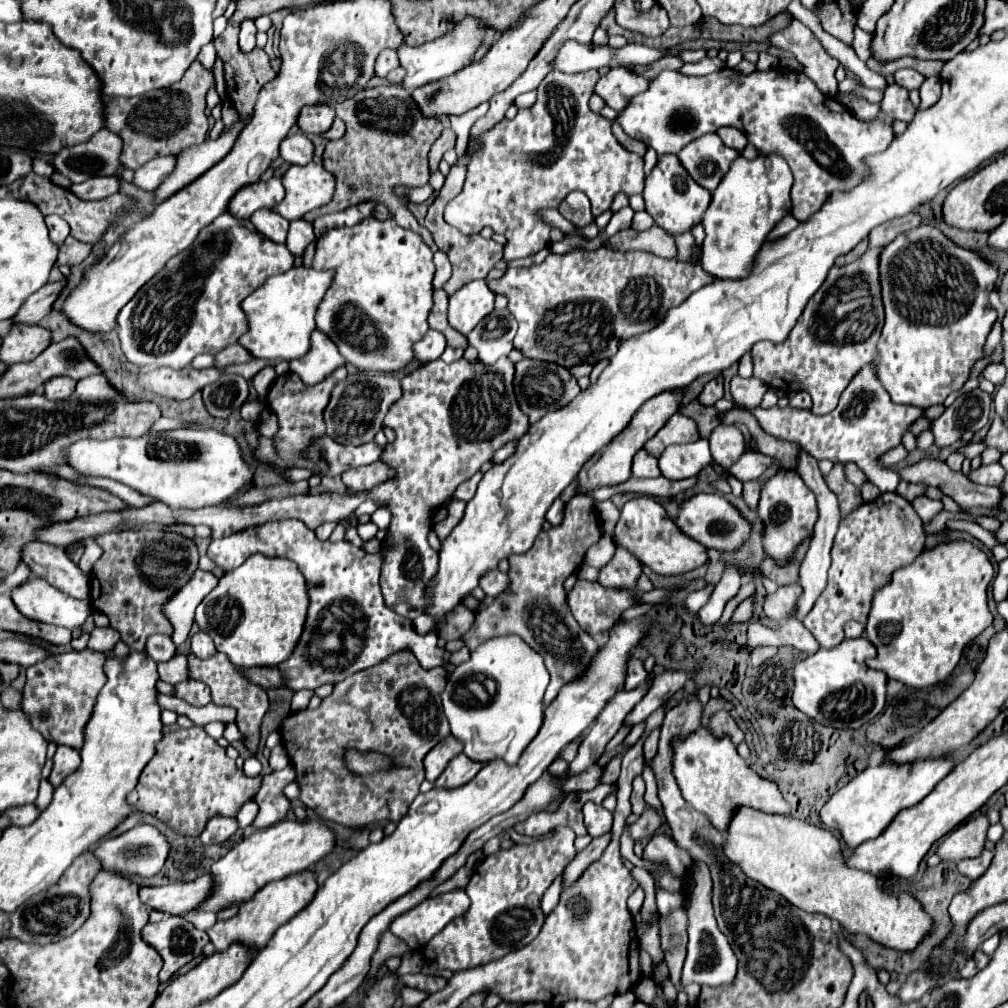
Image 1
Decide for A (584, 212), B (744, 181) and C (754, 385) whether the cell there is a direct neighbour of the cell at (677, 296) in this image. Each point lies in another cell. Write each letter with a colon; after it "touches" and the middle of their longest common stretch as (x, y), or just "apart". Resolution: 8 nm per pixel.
A: apart
B: touches (702, 265)
C: apart

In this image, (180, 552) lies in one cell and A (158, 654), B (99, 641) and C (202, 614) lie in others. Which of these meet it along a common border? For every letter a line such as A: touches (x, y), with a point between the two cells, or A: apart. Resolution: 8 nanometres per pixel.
A: touches (154, 633)
B: touches (116, 630)
C: apart

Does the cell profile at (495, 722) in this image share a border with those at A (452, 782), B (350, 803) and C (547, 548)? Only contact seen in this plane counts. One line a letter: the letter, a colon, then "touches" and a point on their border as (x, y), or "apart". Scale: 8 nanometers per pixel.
A: touches (472, 759)
B: touches (442, 706)
C: touches (532, 648)

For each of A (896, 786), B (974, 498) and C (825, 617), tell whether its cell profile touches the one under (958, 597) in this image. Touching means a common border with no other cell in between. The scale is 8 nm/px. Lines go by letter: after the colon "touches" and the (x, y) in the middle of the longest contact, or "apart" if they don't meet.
A: apart
B: apart
C: touches (886, 583)

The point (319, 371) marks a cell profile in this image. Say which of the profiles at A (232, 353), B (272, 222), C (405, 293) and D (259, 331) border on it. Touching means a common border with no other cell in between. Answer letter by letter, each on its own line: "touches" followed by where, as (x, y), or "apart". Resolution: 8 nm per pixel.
A: apart
B: apart
C: touches (335, 345)
D: touches (307, 350)

